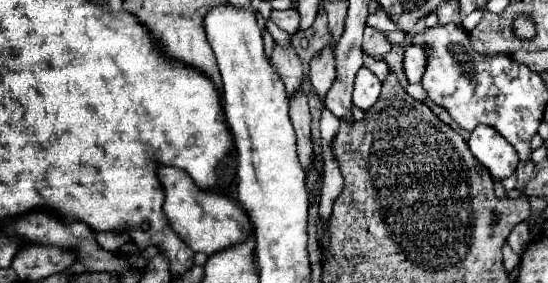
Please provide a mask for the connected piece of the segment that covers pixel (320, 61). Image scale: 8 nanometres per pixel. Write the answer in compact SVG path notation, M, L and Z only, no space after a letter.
M326 45L322 51L318 51L310 61L310 81L314 85L314 91L318 93L320 101L324 103L326 93L330 91L330 85L336 77L336 61L334 61L334 45Z

